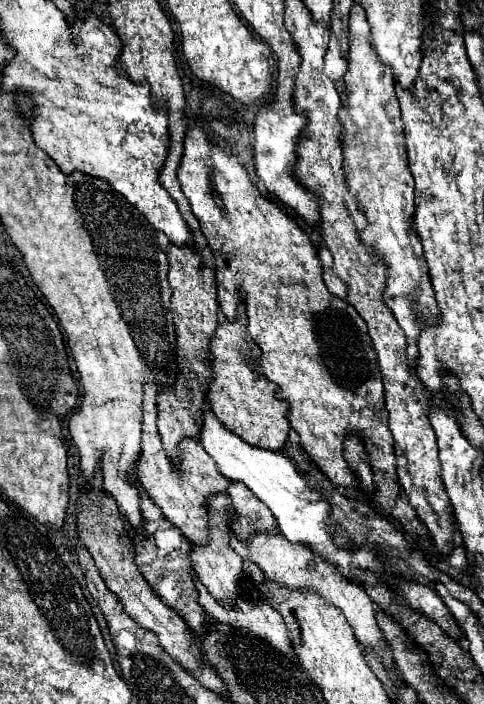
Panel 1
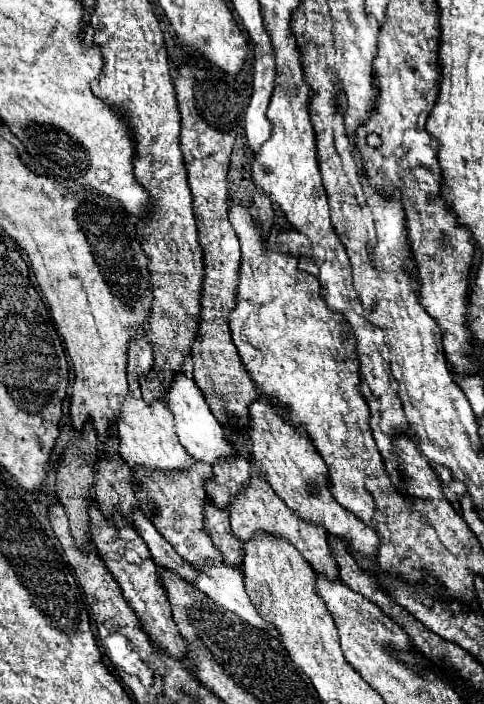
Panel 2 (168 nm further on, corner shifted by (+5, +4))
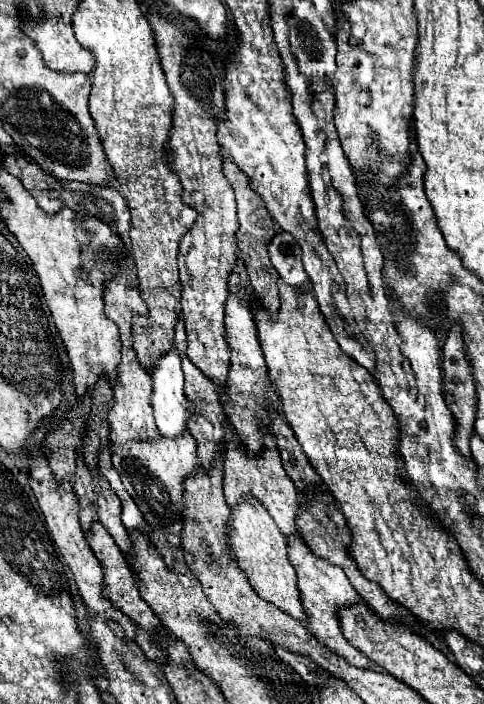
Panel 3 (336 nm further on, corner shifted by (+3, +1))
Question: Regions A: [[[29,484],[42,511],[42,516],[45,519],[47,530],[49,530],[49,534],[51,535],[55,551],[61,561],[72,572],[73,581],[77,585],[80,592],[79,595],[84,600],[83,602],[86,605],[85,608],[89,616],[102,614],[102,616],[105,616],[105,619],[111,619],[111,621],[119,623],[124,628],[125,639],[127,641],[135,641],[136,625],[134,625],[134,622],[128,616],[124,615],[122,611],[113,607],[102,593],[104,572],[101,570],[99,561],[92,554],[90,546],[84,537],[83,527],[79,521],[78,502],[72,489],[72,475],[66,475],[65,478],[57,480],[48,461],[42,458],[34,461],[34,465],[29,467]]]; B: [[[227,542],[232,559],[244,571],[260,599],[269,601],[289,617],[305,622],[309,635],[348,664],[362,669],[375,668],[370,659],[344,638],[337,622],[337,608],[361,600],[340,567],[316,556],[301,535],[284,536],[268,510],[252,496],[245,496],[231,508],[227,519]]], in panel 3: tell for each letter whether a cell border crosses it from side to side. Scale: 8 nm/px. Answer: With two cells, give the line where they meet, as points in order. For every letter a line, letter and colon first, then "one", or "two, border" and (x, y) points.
A: one
B: two, border (286, 536), (286, 557), (295, 571), (296, 585), (305, 621)

